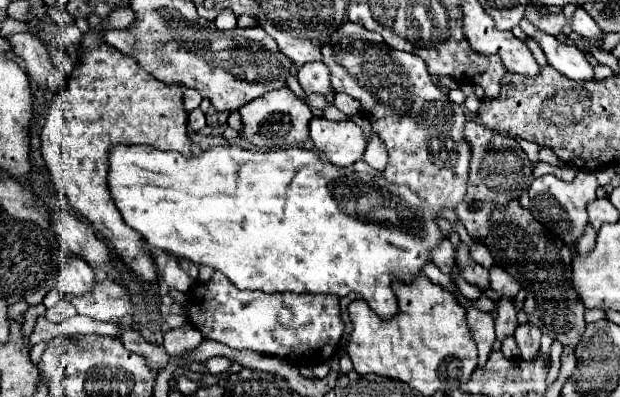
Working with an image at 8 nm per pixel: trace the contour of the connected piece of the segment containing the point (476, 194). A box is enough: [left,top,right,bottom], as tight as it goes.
[457,122,533,242]

